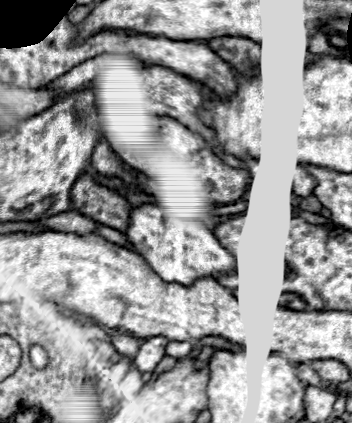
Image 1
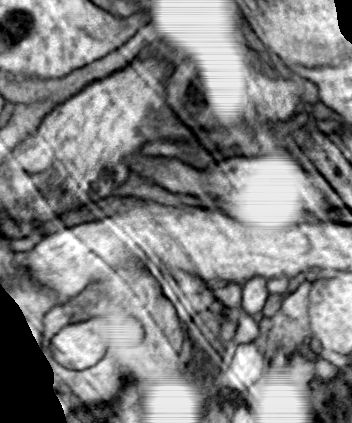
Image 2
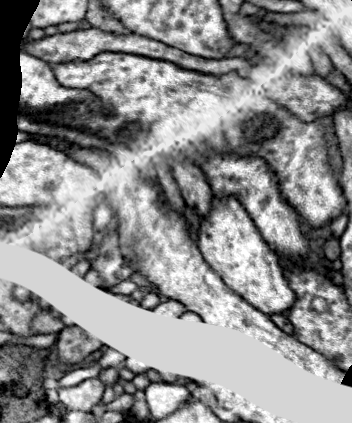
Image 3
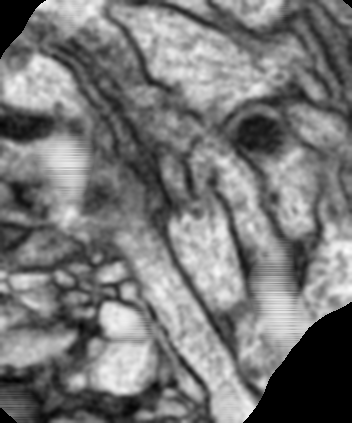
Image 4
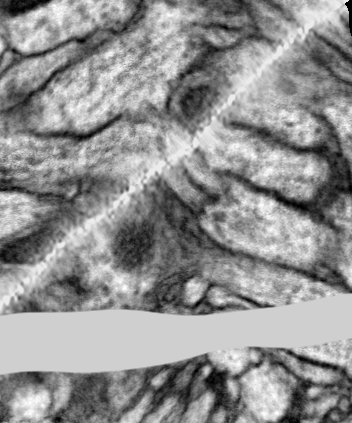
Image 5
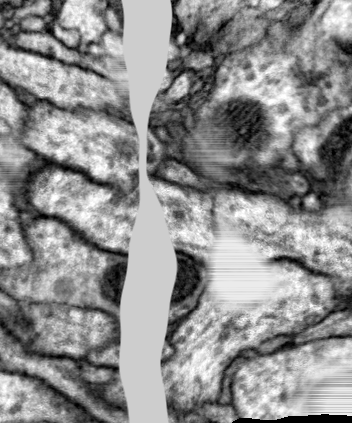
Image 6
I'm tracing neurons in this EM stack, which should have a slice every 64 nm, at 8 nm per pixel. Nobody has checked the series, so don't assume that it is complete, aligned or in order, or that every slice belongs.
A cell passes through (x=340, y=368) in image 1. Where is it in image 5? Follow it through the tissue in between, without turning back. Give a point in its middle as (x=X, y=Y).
(x=305, y=371)

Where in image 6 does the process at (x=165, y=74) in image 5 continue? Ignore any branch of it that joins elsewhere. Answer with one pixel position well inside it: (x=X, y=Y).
(x=282, y=298)

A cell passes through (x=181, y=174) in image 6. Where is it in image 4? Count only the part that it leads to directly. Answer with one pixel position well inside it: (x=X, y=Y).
(x=174, y=178)

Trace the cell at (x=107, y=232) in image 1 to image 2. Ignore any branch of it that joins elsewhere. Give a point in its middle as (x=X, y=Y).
(x=200, y=201)

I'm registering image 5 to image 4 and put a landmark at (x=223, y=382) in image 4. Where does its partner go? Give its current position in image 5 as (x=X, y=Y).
(x=347, y=350)

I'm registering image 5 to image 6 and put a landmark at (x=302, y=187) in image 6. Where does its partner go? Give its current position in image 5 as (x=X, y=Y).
(x=79, y=202)

